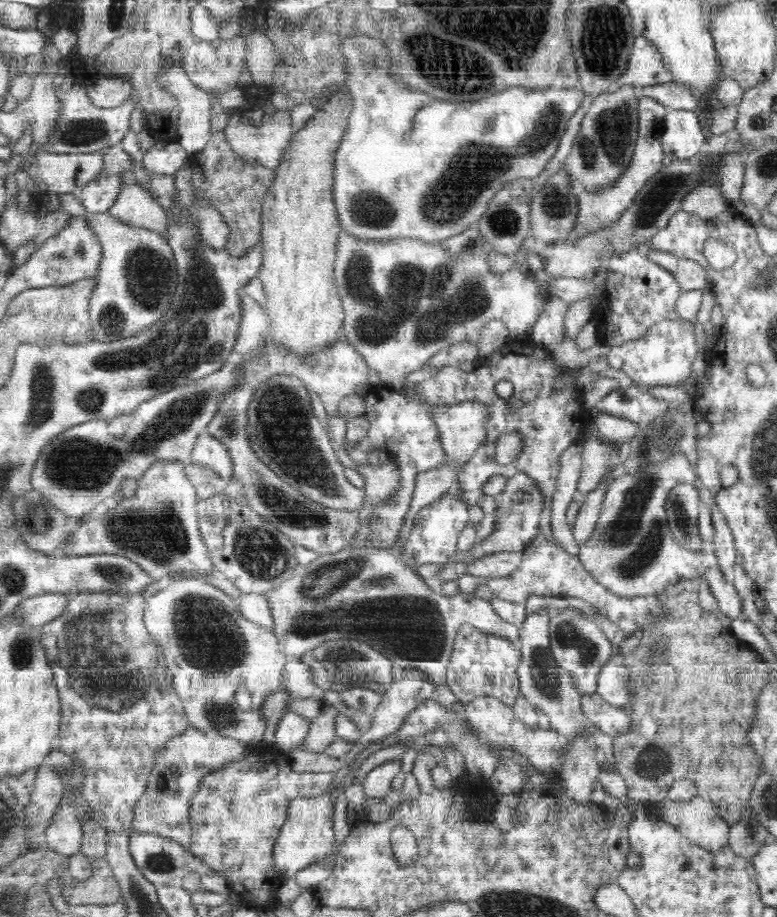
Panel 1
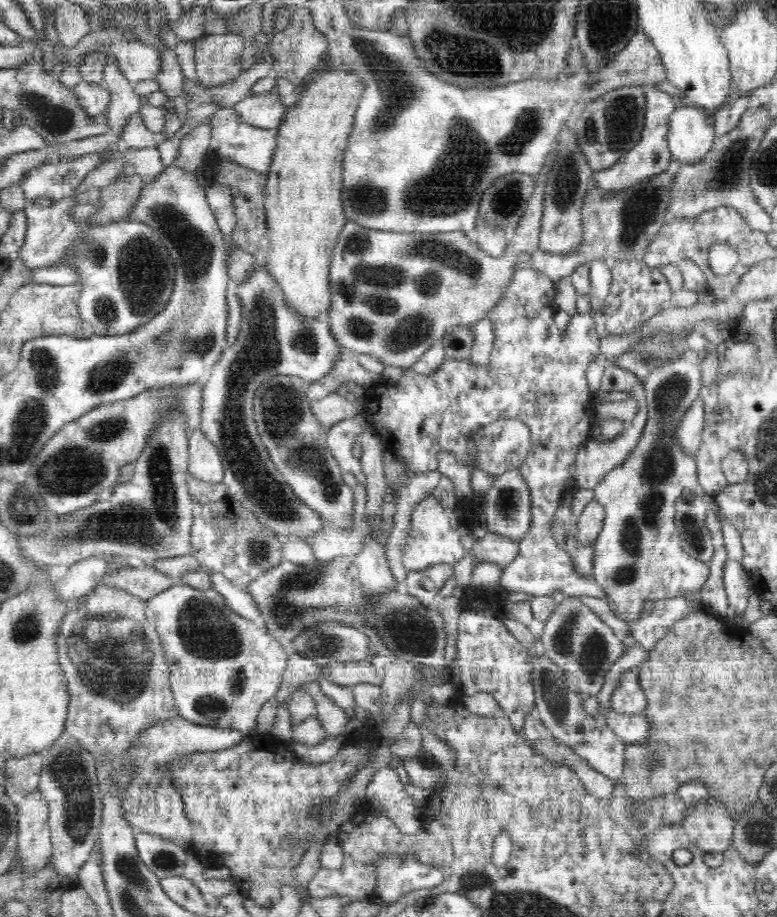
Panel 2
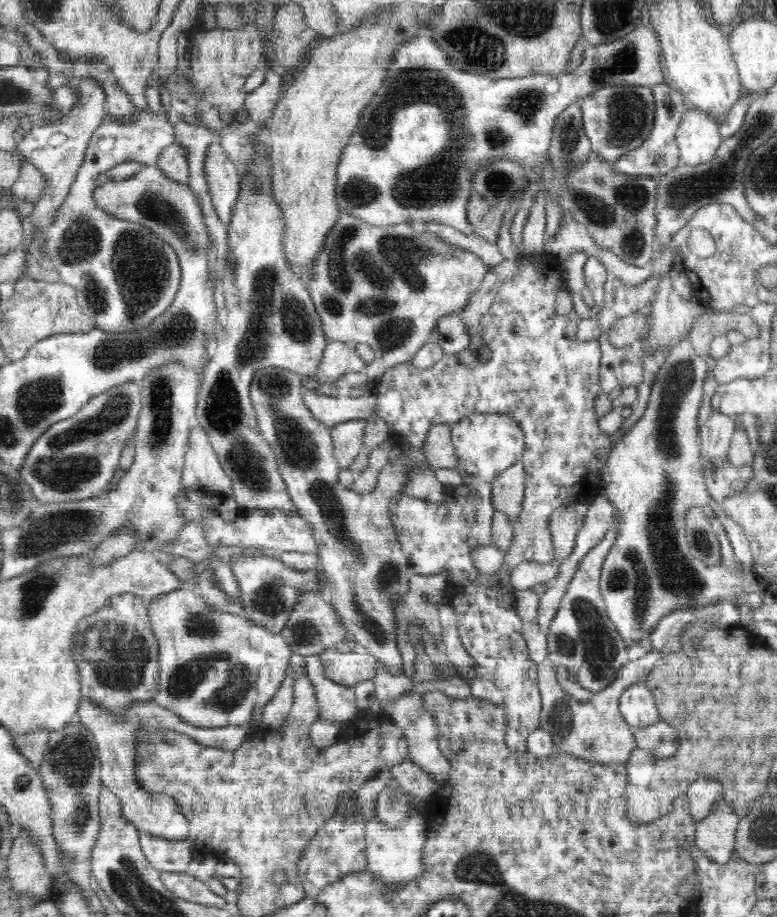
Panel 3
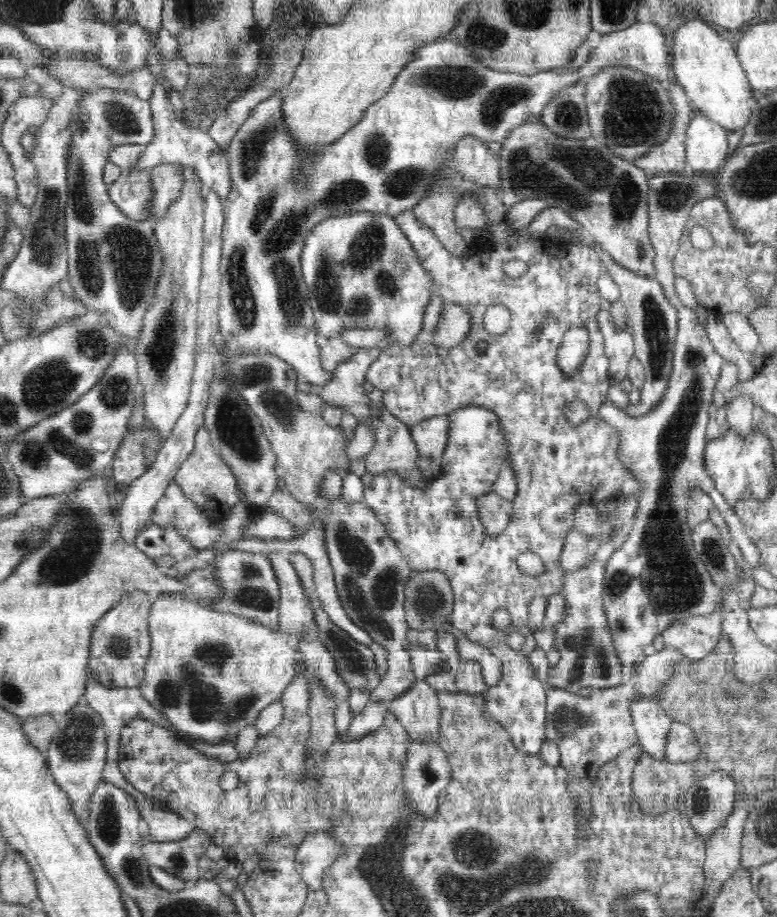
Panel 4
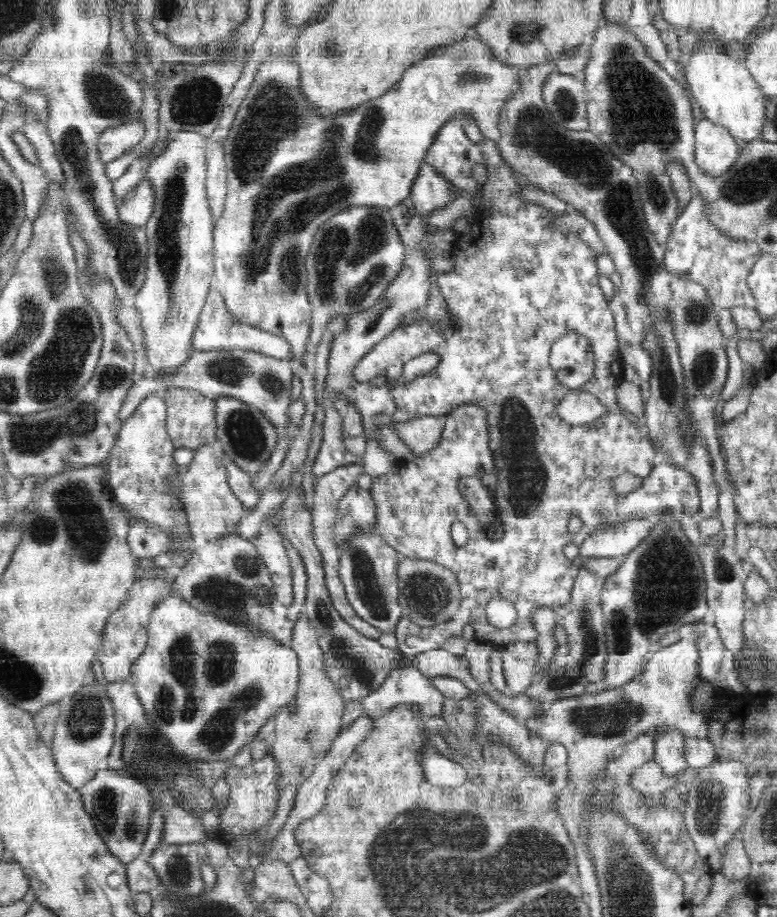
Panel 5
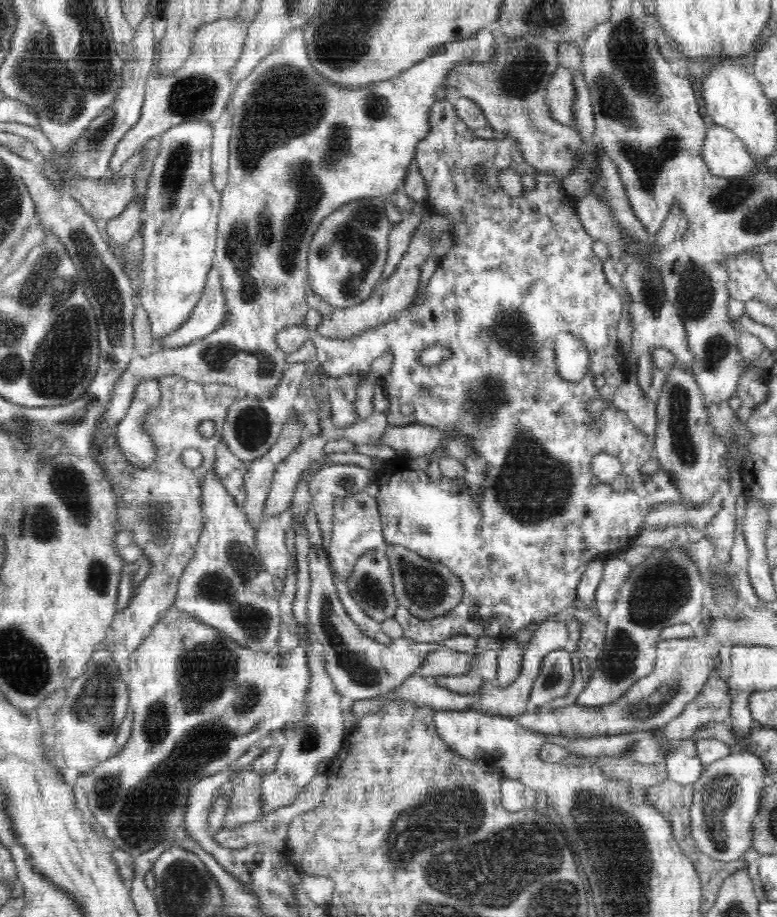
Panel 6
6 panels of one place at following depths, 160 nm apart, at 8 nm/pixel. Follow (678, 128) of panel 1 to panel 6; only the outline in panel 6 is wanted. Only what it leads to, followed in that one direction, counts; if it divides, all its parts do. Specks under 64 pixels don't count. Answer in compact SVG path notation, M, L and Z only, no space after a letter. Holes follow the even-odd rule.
M712 125L705 130L702 154L709 171L717 177L751 175L758 170L758 160L729 128Z

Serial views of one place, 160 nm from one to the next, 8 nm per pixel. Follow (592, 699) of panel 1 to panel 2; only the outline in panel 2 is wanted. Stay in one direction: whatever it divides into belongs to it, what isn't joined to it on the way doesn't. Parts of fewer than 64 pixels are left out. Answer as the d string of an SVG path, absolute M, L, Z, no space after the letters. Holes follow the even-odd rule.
M612 708L605 714L605 721L608 729L612 729L614 735L627 745L647 741L652 732L652 726L642 713L625 715Z

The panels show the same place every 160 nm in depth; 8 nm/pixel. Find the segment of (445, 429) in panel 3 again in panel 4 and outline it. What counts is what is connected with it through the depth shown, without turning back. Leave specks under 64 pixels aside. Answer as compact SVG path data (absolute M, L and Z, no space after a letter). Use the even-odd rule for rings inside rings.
M440 415L409 427L419 457L431 458L438 465L442 464L448 443L448 424L448 415Z

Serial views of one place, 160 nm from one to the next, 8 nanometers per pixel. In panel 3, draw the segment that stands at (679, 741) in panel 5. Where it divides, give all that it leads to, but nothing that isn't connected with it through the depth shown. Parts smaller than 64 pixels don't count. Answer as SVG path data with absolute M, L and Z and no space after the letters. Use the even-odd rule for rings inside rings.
M644 682L634 683L626 688L619 698L619 709L623 720L635 730L660 721L654 698L655 695Z

